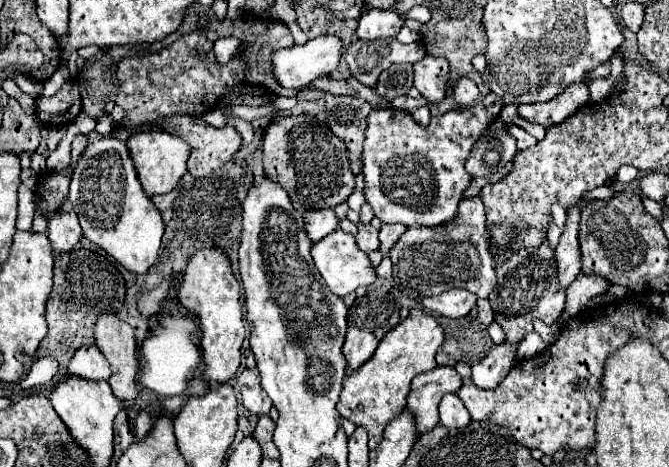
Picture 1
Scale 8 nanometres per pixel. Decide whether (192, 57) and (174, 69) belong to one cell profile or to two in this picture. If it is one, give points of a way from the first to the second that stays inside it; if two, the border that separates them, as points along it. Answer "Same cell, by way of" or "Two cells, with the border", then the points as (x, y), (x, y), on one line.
Same cell, by way of (183, 64)

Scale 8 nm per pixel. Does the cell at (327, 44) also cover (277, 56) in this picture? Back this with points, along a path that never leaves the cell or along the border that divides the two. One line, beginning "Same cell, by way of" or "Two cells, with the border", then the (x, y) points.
Same cell, by way of (302, 56)

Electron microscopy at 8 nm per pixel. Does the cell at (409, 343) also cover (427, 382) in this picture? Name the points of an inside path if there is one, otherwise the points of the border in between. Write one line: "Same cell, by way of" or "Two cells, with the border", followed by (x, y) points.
Two cells, with the border (405, 408), (405, 402), (407, 402), (408, 395), (410, 394), (412, 379), (415, 379), (416, 375), (432, 371), (437, 366)

